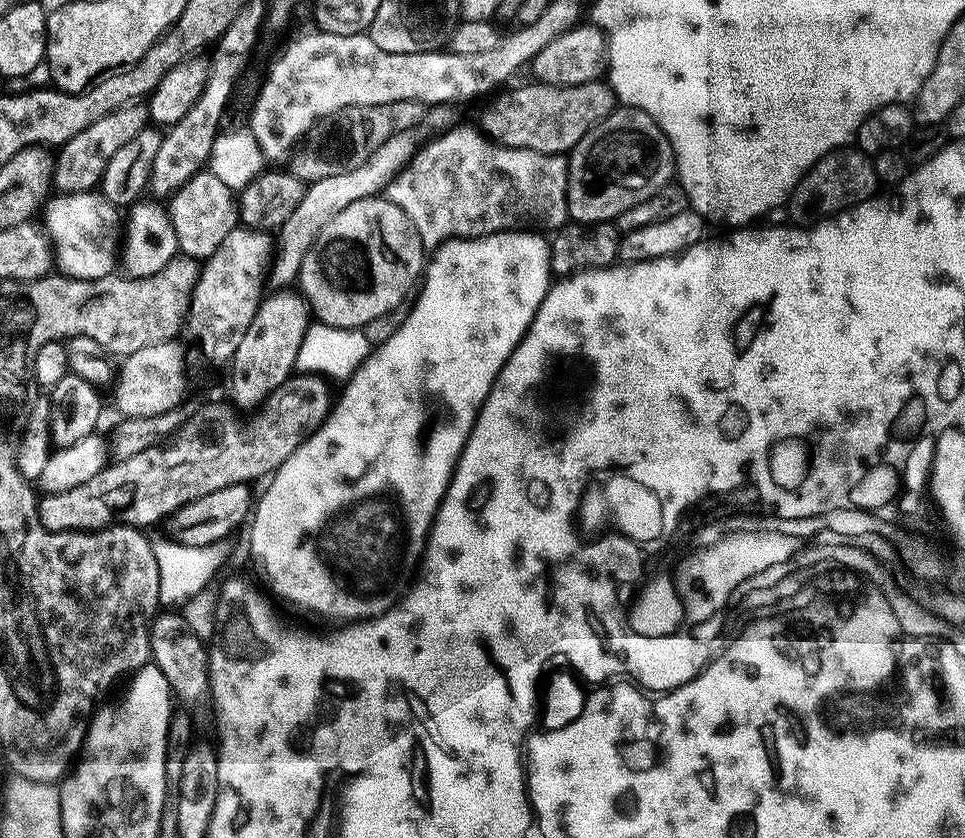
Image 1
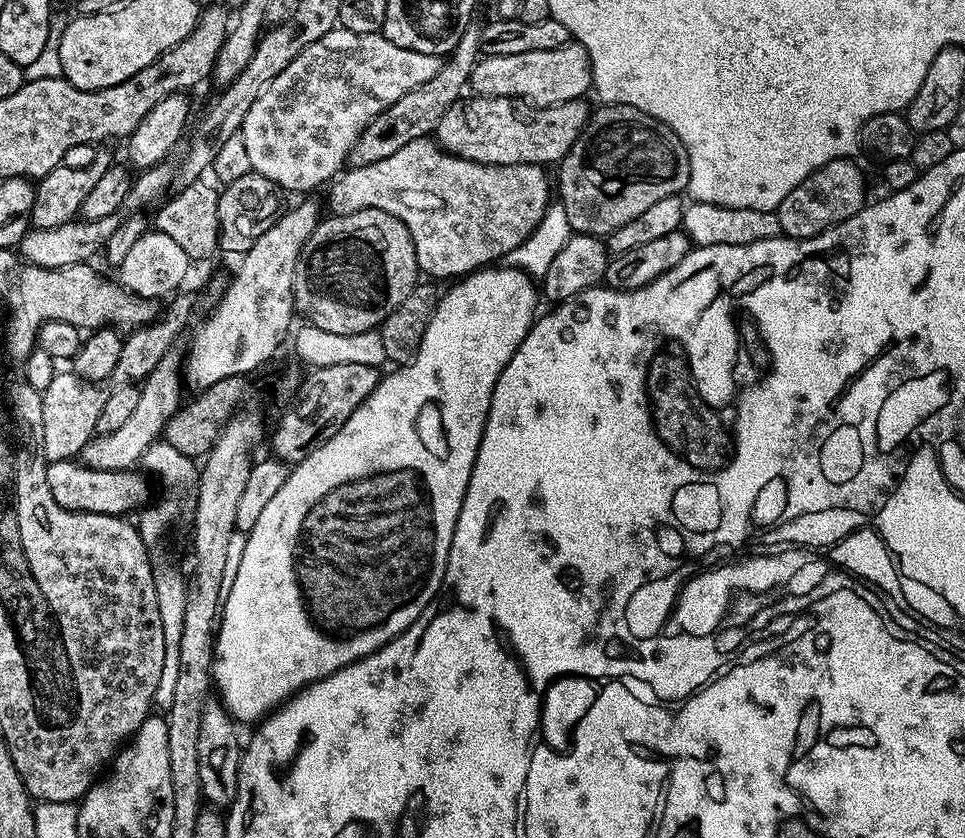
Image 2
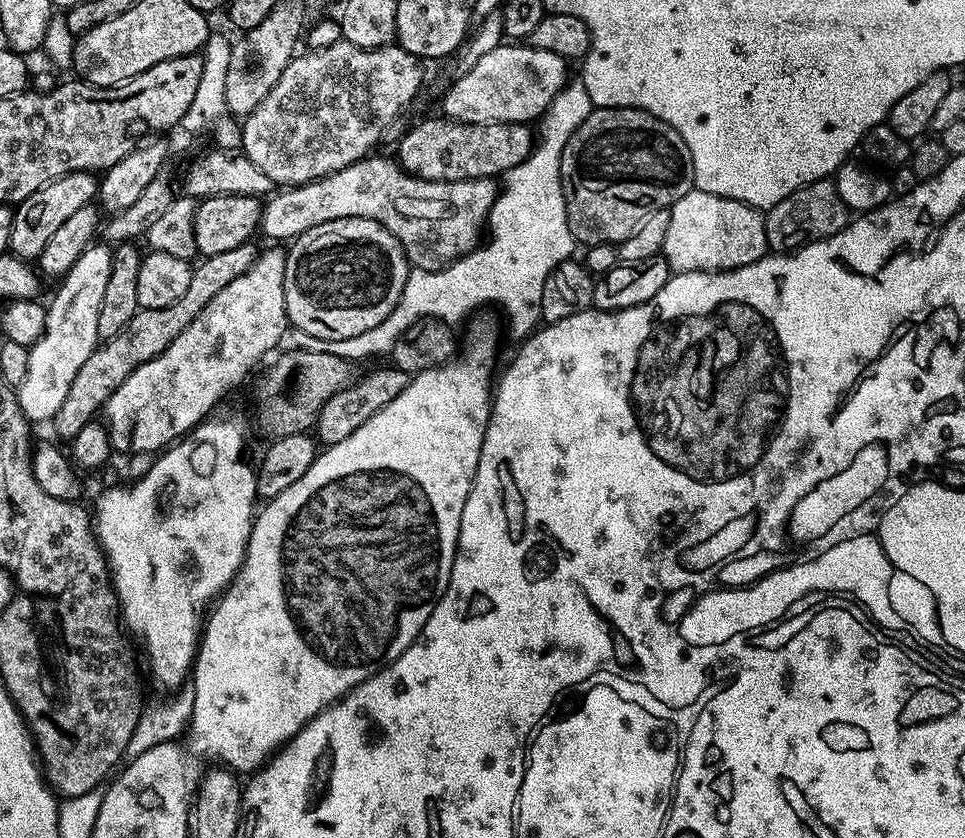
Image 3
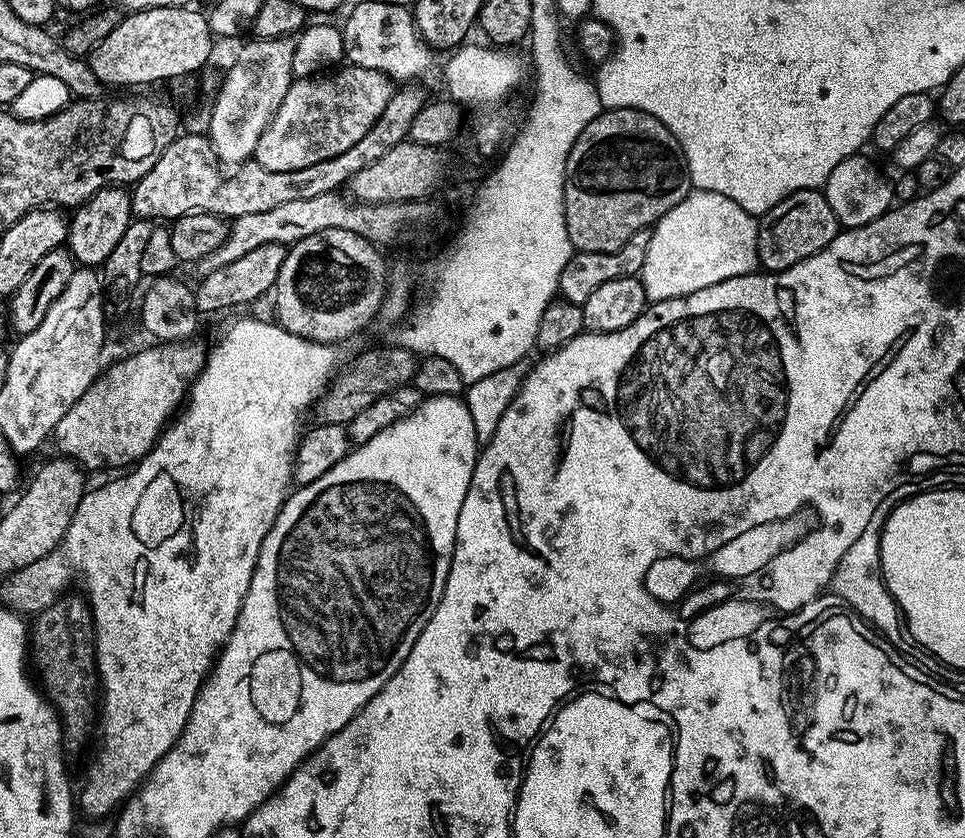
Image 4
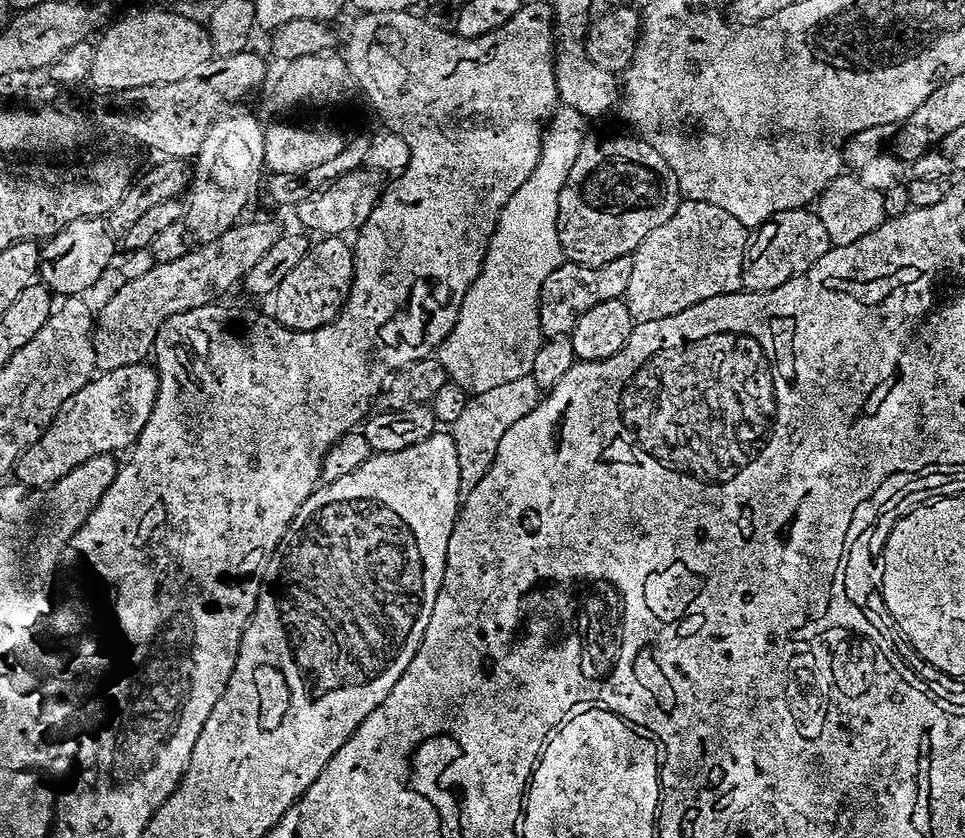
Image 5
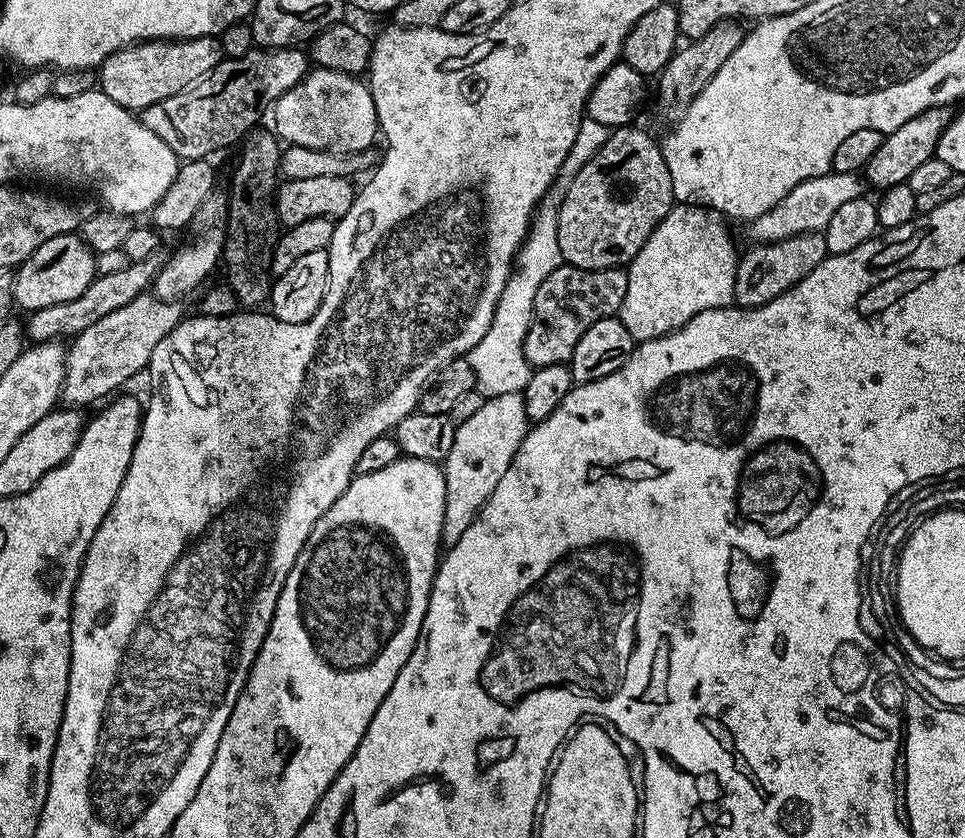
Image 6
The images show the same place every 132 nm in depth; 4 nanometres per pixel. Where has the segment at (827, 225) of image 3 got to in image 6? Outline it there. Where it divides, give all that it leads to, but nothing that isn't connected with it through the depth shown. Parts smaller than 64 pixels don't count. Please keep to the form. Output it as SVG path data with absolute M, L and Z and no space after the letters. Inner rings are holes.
M803 232L770 244L756 244L748 253L739 257L734 282L734 300L739 307L757 308L806 278L829 255L823 232Z

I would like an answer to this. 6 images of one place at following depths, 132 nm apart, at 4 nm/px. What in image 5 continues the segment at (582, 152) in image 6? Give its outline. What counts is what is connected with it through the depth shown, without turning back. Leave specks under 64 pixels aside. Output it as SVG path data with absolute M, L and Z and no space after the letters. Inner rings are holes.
M564 116L564 140L560 140L560 124L548 125L538 166L510 194L501 210L482 270L462 298L454 330L439 346L438 359L449 381L462 386L466 393L485 392L513 378L532 375L534 354L542 343L538 314L542 282L546 282L546 274L565 263L556 233L558 194L562 194L570 166L574 166L574 158L585 142L576 132L576 120L582 116Z

